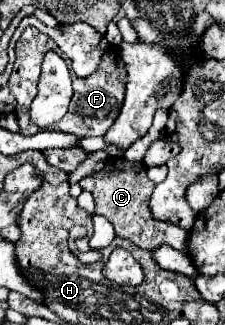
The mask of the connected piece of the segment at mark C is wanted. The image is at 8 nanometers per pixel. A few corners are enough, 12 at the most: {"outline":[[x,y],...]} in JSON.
{"outline":[[109,158],[79,186],[117,236],[185,252],[189,232],[151,218],[143,162]]}

